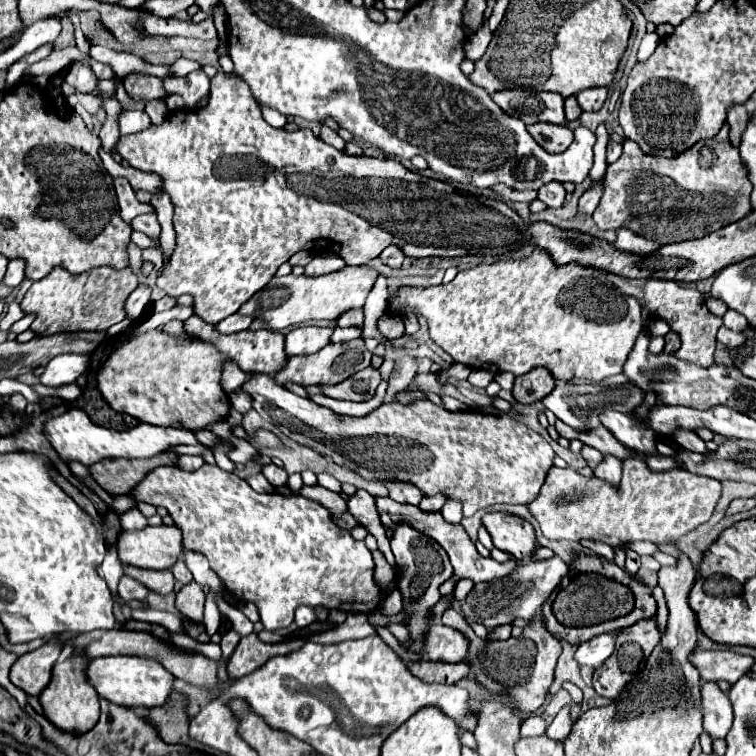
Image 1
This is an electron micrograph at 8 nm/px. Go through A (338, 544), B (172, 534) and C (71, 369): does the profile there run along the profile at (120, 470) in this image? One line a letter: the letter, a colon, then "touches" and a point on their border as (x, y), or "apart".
A: touches (150, 472)
B: apart
C: apart

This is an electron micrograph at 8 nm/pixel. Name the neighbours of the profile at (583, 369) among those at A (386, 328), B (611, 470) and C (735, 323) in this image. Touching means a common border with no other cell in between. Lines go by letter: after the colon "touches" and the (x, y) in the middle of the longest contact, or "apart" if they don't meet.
A: touches (394, 315)
B: apart
C: apart

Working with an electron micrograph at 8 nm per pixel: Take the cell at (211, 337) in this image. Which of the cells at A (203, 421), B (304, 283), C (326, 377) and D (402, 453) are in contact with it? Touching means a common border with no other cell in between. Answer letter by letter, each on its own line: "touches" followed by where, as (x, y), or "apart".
A: touches (210, 344)
B: touches (275, 329)
C: touches (281, 366)
D: touches (261, 372)

